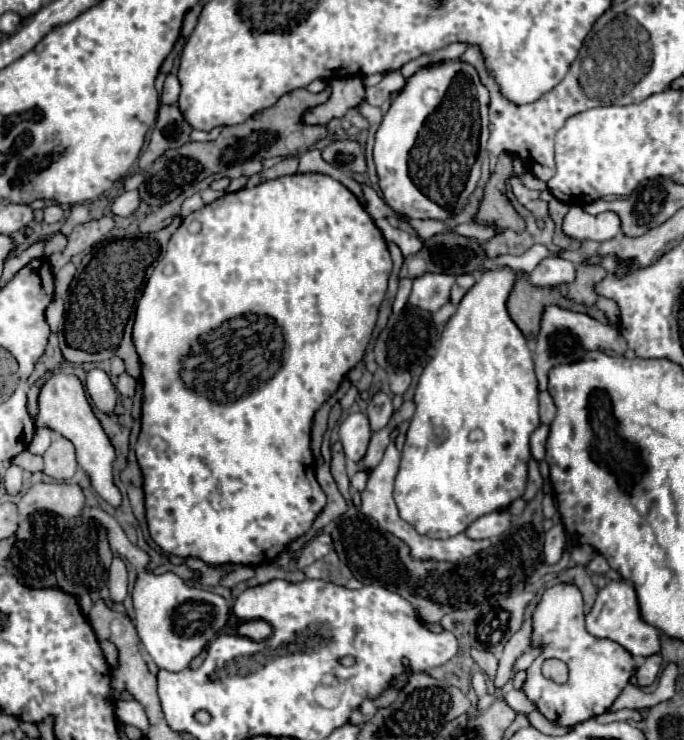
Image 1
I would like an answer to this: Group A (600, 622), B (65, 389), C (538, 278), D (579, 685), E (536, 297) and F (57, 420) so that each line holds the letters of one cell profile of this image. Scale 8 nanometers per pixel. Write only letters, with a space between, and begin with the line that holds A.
A
B F
C
D
E

